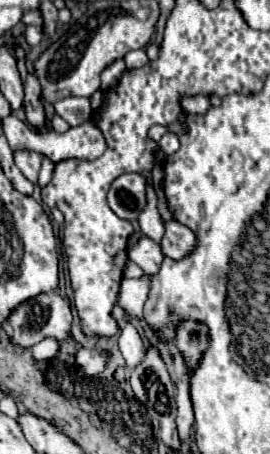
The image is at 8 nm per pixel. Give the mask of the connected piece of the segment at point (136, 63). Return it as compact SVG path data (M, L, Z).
M135 49L135 51L129 51L129 53L127 53L123 59L125 59L125 63L127 63L127 67L129 67L129 69L141 67L141 65L145 65L145 63L149 61L143 49Z

